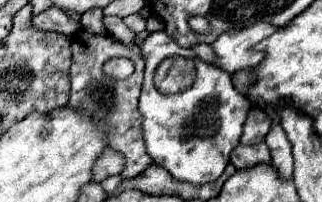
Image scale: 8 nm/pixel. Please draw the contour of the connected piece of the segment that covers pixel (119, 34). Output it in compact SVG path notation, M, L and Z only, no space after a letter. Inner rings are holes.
M104 17L104 27L108 29L110 35L114 35L124 45L134 41L134 33L124 25L124 21L120 17Z

